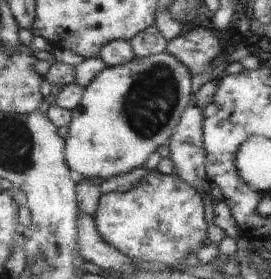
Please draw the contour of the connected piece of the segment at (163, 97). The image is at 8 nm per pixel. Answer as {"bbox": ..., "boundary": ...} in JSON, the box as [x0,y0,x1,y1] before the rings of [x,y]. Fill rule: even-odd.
{"bbox":[65,50,191,180],"boundary":[[[167,50],[148,57],[137,57],[130,63],[107,67],[100,72],[97,78],[85,87],[81,104],[72,110],[65,154],[73,174],[83,178],[104,177],[107,180],[143,166],[143,162],[159,146],[168,146],[191,102],[191,75],[190,68]]]}

